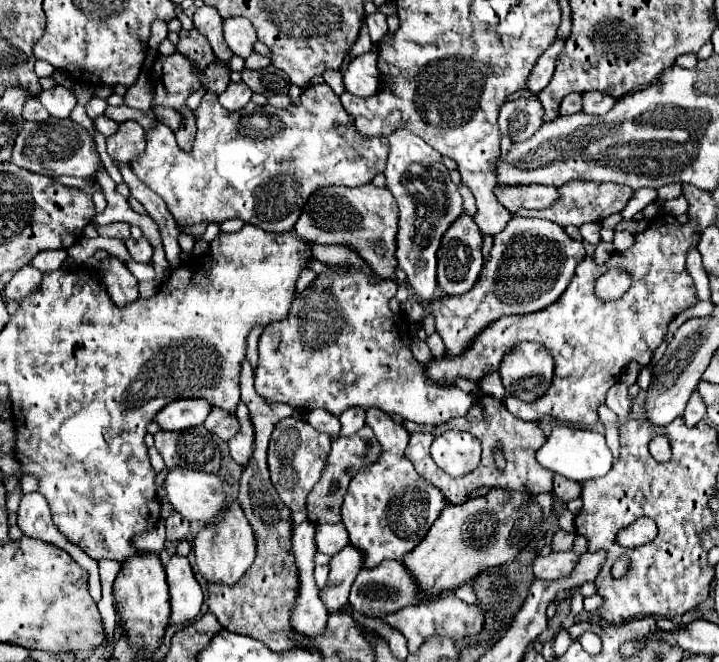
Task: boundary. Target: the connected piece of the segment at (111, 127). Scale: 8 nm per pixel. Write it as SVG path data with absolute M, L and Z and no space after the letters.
M101 115L101 117L97 117L95 119L95 127L97 127L97 131L99 133L103 133L105 137L109 137L109 135L113 135L115 131L117 131L117 123L113 121L113 119L109 119L109 117L105 117L105 115Z

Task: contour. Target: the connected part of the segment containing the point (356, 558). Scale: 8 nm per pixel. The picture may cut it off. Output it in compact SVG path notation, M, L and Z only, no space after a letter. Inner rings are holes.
M347 545L337 553L329 563L329 577L327 585L321 589L319 597L329 613L337 613L349 603L349 591L351 585L361 571L361 553Z

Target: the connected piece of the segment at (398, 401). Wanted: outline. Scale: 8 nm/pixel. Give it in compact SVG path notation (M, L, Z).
M349 267L349 273L347 275L337 275L337 273L325 273L325 275L319 275L319 279L315 283L311 283L303 293L299 293L295 299L293 299L293 305L291 305L291 311L289 311L289 317L285 321L279 321L279 323L273 323L269 325L261 337L259 337L259 363L257 363L257 369L255 369L255 391L269 403L285 403L290 405L294 409L305 409L305 411L313 411L313 409L325 409L333 415L341 415L347 407L365 407L365 409L371 409L371 407L379 407L383 409L385 413L397 413L401 415L403 419L409 419L409 421L415 421L415 423L429 423L429 425L441 425L449 419L455 419L455 417L463 417L471 405L475 403L475 397L471 393L463 393L459 387L441 387L437 383L431 383L427 377L425 377L425 369L421 363L417 363L411 355L411 349L409 349L409 327L405 323L405 319L401 315L395 315L391 313L389 309L389 299L393 299L397 293L397 283L391 281L391 279L381 279L381 281L371 281L367 279L361 271Z

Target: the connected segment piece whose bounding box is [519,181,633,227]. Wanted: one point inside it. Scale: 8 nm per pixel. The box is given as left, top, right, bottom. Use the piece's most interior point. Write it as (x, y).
(581, 202)

